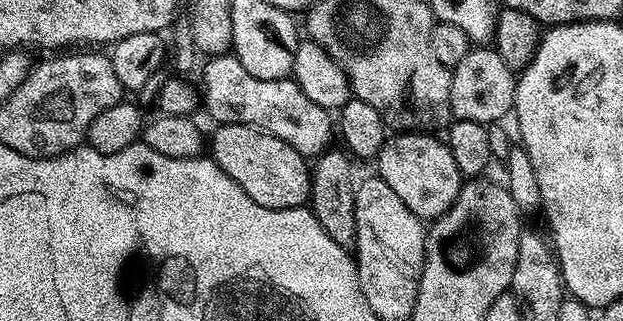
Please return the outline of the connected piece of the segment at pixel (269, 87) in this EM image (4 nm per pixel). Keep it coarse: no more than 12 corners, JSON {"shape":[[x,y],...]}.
{"shape":[[236,56],[205,63],[203,108],[316,158],[335,124],[296,80],[247,74]]}

